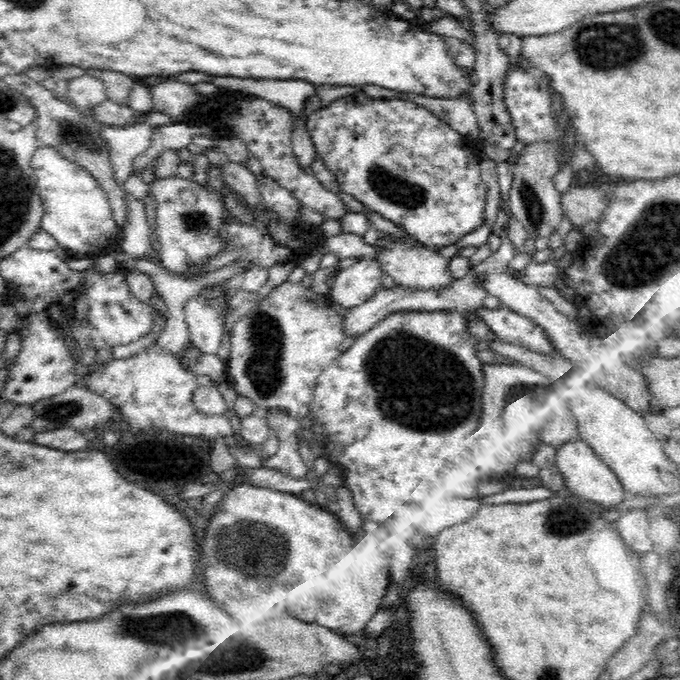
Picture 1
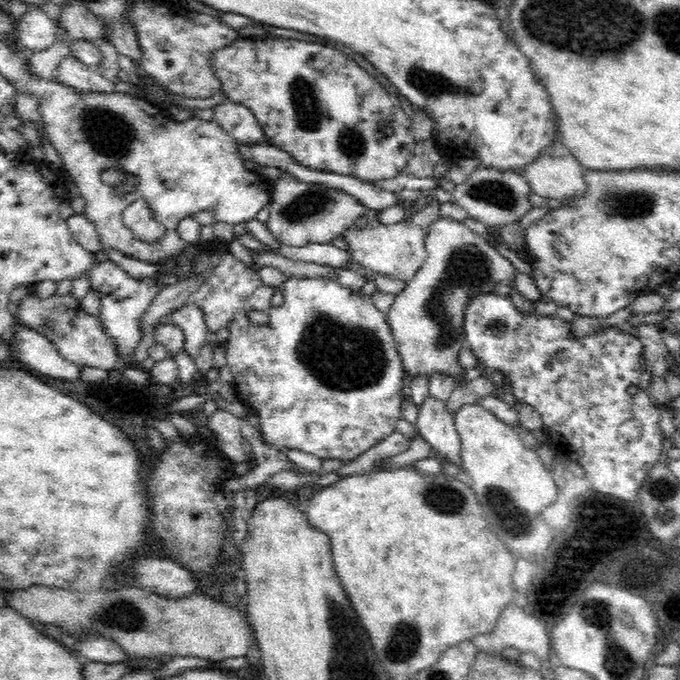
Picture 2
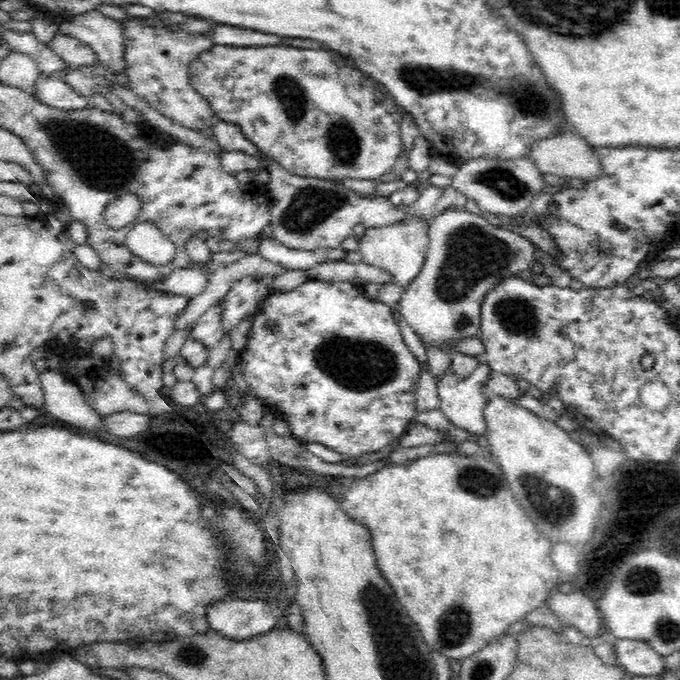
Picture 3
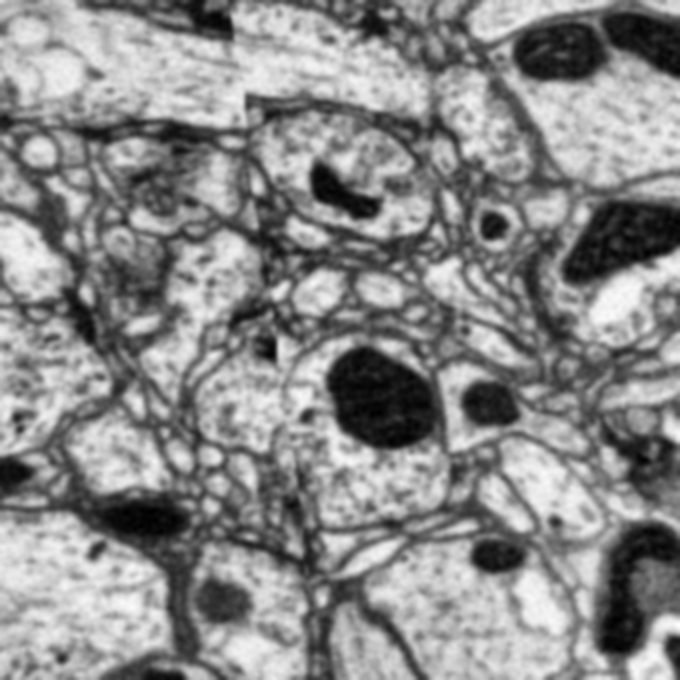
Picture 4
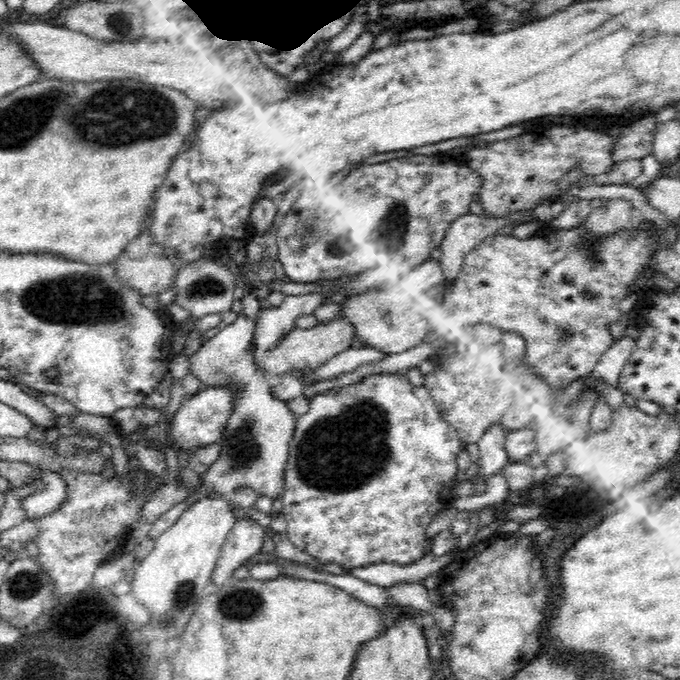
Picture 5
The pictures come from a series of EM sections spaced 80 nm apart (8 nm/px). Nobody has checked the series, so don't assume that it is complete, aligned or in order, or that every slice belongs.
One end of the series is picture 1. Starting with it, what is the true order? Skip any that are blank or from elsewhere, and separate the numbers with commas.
1, 4, 5, 2, 3

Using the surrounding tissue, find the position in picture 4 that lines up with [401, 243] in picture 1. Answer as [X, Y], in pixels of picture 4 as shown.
[351, 254]

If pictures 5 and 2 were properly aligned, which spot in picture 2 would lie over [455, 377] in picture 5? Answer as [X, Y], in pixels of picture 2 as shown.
[231, 270]

